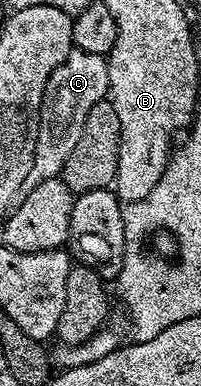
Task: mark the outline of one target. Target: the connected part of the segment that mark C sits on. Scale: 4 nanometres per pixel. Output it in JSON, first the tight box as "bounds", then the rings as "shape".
{"bounds":[22,48,110,190],"shape":[[[71,48],[69,55],[54,68],[46,80],[42,102],[36,110],[36,132],[32,137],[34,158],[22,184],[23,190],[34,189],[40,183],[61,174],[64,163],[68,163],[68,155],[72,155],[76,142],[80,140],[80,131],[84,131],[84,119],[88,119],[88,111],[92,111],[96,103],[107,100],[110,68],[106,57],[75,48]]]}

